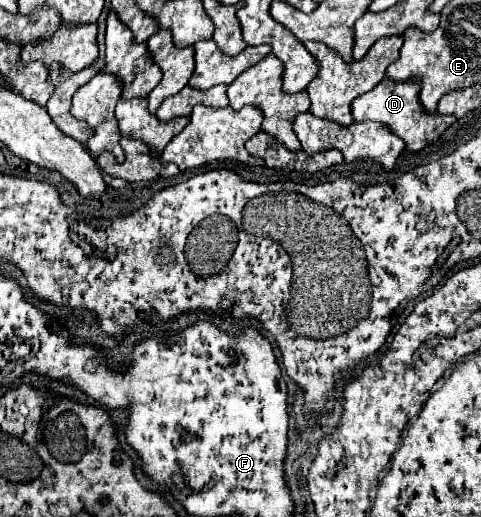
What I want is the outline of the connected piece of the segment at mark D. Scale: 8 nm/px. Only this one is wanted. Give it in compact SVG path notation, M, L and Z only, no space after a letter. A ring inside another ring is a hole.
M385 77L377 87L367 91L367 95L361 95L359 99L355 99L355 103L351 103L353 121L357 121L357 123L361 123L361 121L383 123L395 135L401 135L401 139L405 141L405 151L409 151L409 153L421 151L427 145L431 145L433 141L437 141L443 135L443 131L455 123L455 117L425 113L423 107L419 105L417 95L419 95L419 83L415 83L415 81L393 83Z

